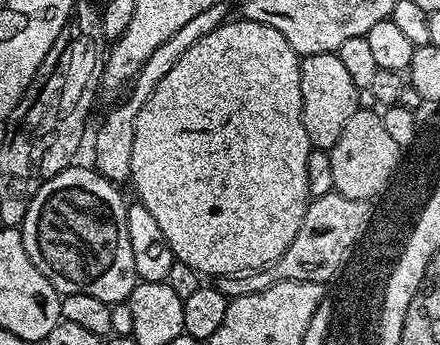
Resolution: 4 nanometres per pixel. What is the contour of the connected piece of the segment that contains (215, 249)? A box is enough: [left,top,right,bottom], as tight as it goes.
[129,19,311,279]

